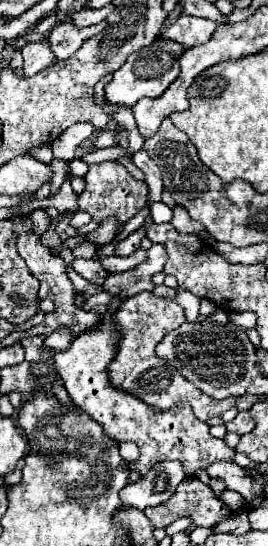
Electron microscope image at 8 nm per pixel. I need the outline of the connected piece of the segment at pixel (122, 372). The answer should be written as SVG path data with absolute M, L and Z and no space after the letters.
M141 292L135 298L129 298L123 302L123 306L115 312L115 324L121 330L121 342L119 342L119 352L109 368L111 372L111 382L113 386L135 394L143 402L159 408L171 408L175 402L187 402L193 406L193 414L199 420L207 420L209 416L221 416L225 410L237 406L237 398L223 398L215 400L195 388L193 382L181 376L179 370L171 368L163 358L155 354L155 346L175 328L179 328L185 322L185 312L183 308L173 302L159 298L149 292Z

